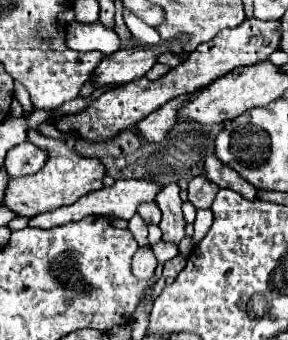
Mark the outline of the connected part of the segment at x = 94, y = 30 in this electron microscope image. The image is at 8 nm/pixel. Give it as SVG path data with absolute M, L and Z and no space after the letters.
M73 22L67 26L67 46L79 52L99 50L103 54L113 54L121 48L121 42L117 32L105 28L101 22L93 24Z

